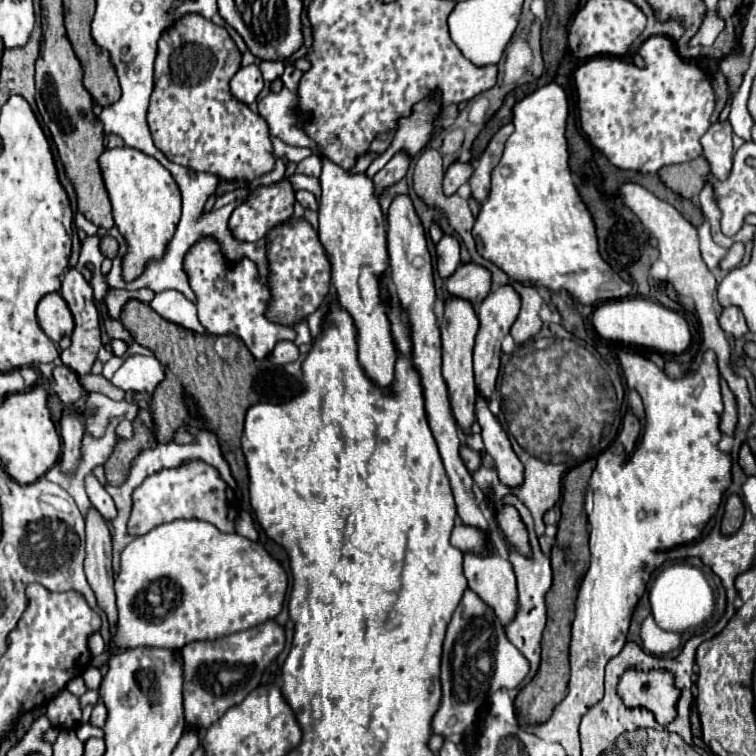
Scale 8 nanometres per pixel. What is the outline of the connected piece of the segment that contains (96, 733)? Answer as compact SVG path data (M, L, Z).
M81 723L81 725L77 727L77 737L79 737L83 742L91 737L103 738L104 731L102 728L89 725L89 723Z

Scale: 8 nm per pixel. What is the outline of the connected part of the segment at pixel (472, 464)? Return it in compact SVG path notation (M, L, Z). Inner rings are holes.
M461 445L461 457L469 471L477 471L481 467L481 453L475 449L469 449L467 445Z

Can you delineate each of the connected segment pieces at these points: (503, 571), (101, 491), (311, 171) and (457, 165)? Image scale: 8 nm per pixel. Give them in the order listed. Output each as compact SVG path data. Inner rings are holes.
M497 551L487 557L465 553L463 571L469 589L497 613L503 627L509 625L513 621L513 609L517 609L517 587L509 561Z
M93 473L85 479L85 489L87 489L87 495L89 495L93 507L95 507L107 521L113 521L113 517L117 517L117 507L115 507L111 495L105 491L105 487L97 481L97 477L95 477Z
M311 155L307 157L301 163L297 164L297 173L303 173L305 175L319 178L322 169L321 157L317 155Z
M453 161L449 165L449 169L445 171L445 179L443 179L443 191L445 195L453 195L459 185L463 185L473 173L473 165L471 163L463 163L463 161Z

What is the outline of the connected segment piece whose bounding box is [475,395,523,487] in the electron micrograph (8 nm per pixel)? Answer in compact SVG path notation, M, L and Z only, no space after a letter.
M477 395L475 415L477 415L477 421L481 425L485 451L493 457L499 479L503 483L511 485L511 487L521 485L521 481L523 481L523 465L521 465L517 453L511 447L507 431L501 427L497 417L489 411L489 403L481 395Z

